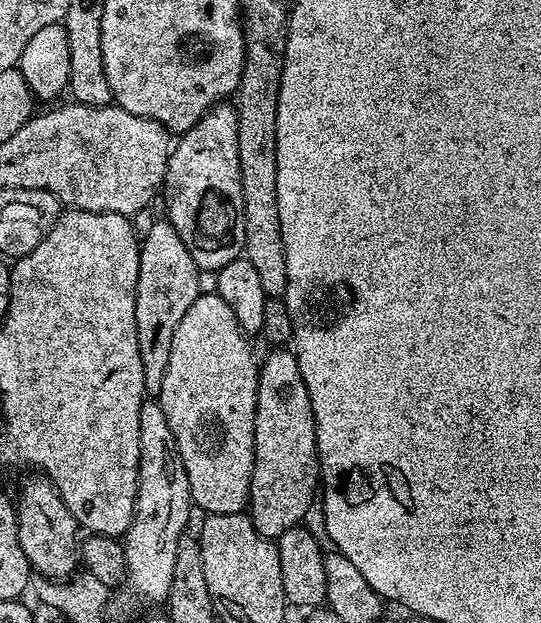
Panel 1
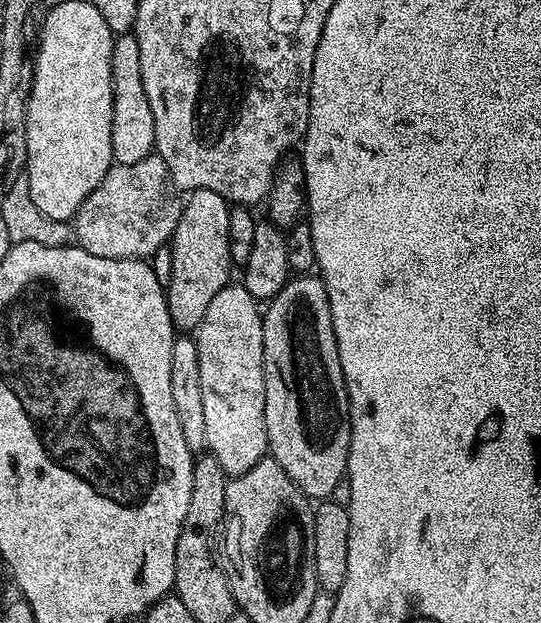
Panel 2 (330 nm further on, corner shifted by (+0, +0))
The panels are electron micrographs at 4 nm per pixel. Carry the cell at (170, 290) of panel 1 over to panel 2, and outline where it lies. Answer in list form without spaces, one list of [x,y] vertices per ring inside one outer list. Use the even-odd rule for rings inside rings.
[[[201,188],[187,193],[178,226],[170,241],[172,265],[170,278],[166,282],[172,327],[181,333],[191,333],[202,323],[202,314],[206,314],[206,306],[210,306],[214,294],[230,283],[231,276],[228,275],[234,271],[234,265],[230,258],[229,234],[230,205],[222,198],[222,194]]]

